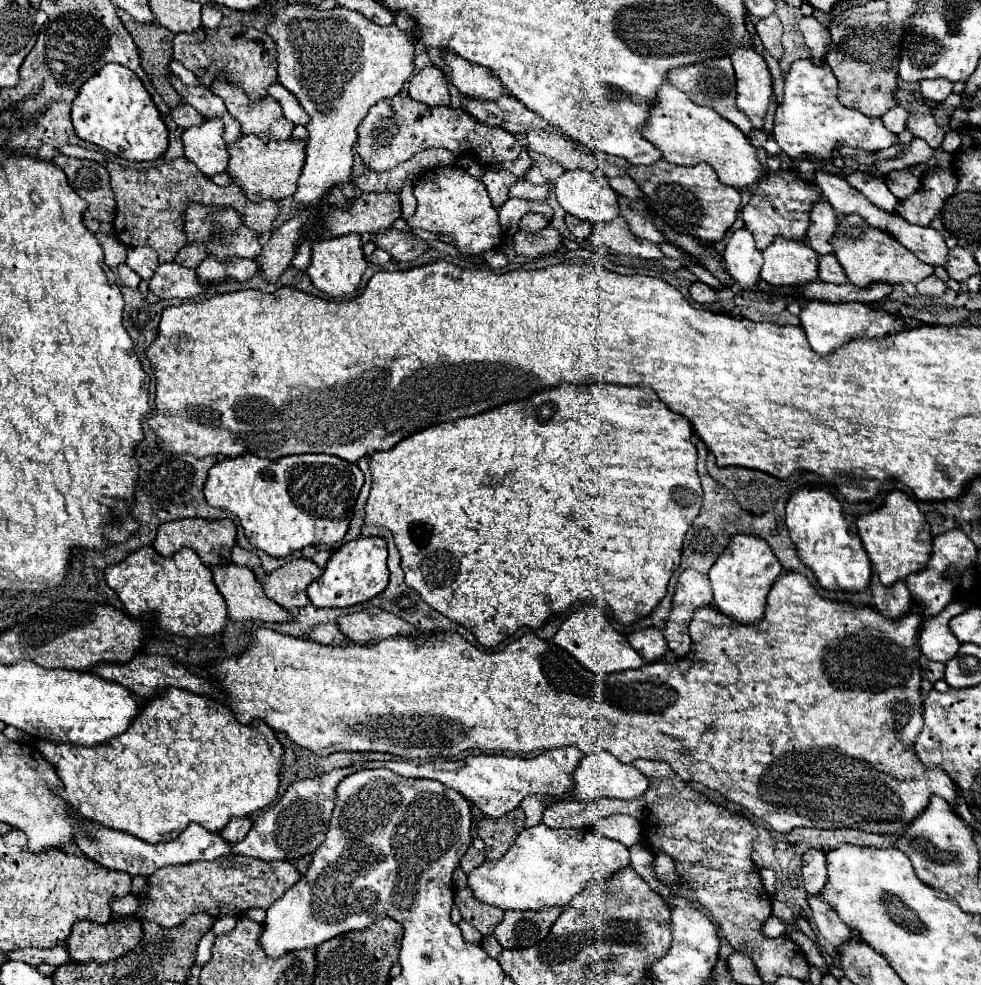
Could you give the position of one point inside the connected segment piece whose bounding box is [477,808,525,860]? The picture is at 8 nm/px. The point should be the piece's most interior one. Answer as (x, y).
(498, 834)

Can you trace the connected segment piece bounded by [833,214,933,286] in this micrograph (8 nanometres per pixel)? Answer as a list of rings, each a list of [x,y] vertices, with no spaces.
[[[845,216],[843,222],[839,222],[835,234],[833,234],[833,250],[837,260],[841,262],[849,282],[855,286],[869,286],[873,282],[885,280],[891,284],[901,284],[905,280],[919,282],[933,274],[933,266],[921,262],[913,252],[909,252],[903,244],[893,240],[883,230],[871,228],[861,216]]]

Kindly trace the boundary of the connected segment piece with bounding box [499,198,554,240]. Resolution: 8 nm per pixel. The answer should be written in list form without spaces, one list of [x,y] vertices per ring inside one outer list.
[[[509,198],[499,208],[499,220],[501,220],[501,228],[503,228],[503,234],[505,234],[505,240],[509,240],[519,230],[519,220],[521,220],[523,214],[528,212],[540,213],[549,221],[552,220],[554,214],[552,208],[546,202]]]

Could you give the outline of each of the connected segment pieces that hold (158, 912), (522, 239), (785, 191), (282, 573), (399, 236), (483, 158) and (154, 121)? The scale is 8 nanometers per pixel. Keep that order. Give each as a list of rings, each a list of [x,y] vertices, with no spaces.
[[[227,856],[211,862],[191,862],[185,866],[167,866],[147,878],[145,888],[137,896],[141,908],[135,918],[147,918],[163,928],[179,926],[187,916],[195,912],[205,912],[213,918],[243,916],[249,908],[269,908],[277,898],[281,898],[301,874],[291,862],[265,862],[247,856]]]
[[[547,226],[545,230],[539,232],[523,232],[519,230],[513,236],[513,250],[517,256],[523,258],[537,258],[549,252],[555,252],[561,248],[561,240],[563,236],[559,234],[559,230],[553,230],[553,226]]]
[[[791,170],[767,172],[767,176],[757,182],[749,204],[741,210],[741,216],[745,220],[745,226],[753,232],[757,248],[763,250],[773,242],[775,236],[785,236],[795,240],[805,238],[805,232],[809,228],[809,212],[813,204],[817,204],[821,198],[823,198],[823,192],[803,182]]]
[[[295,558],[289,564],[265,574],[261,578],[265,594],[283,606],[285,610],[303,608],[311,600],[307,596],[307,586],[321,576],[319,566],[313,560]]]
[[[395,228],[377,234],[375,244],[377,244],[377,248],[387,250],[395,260],[415,260],[429,248],[429,244],[425,240],[417,238],[415,234],[401,232]]]
[[[397,94],[375,104],[359,126],[359,138],[355,144],[355,152],[361,156],[365,166],[375,172],[391,170],[397,164],[409,160],[413,154],[427,148],[445,148],[459,156],[473,158],[483,166],[515,160],[523,150],[517,144],[517,138],[511,136],[507,130],[475,122],[463,108],[427,108],[425,104],[411,100],[411,96],[407,94]]]
[[[105,64],[81,86],[71,104],[71,122],[81,140],[97,144],[125,160],[157,160],[169,144],[167,126],[163,124],[149,92],[129,68],[119,64]]]

